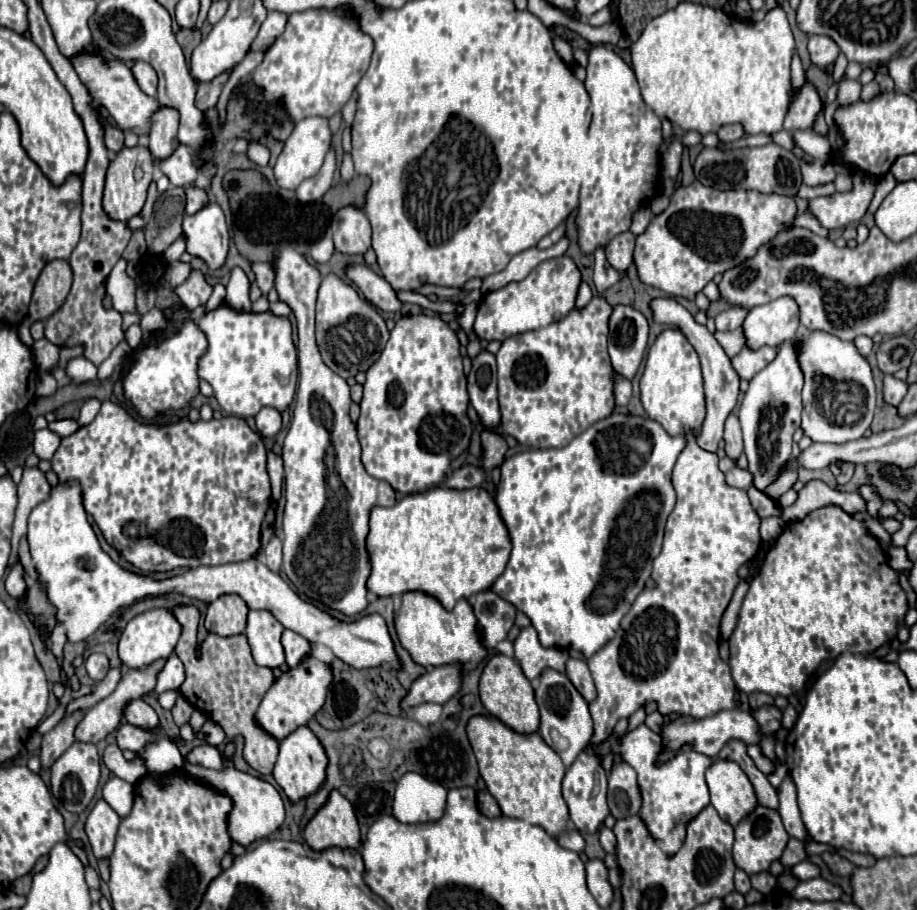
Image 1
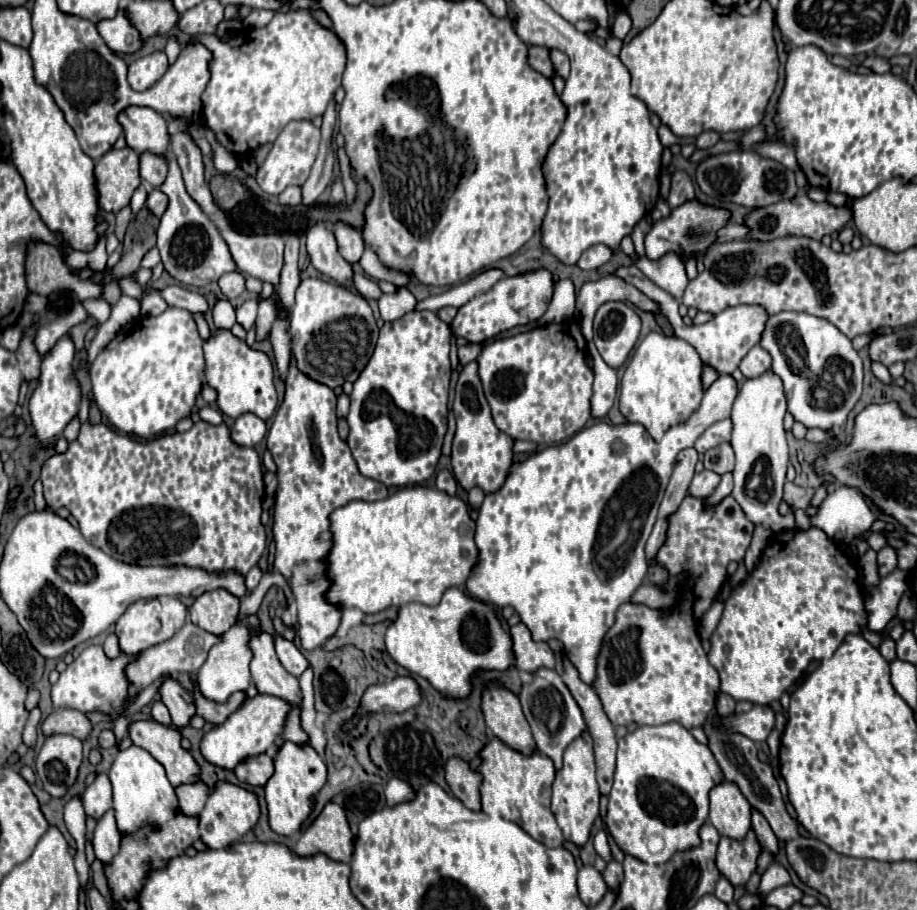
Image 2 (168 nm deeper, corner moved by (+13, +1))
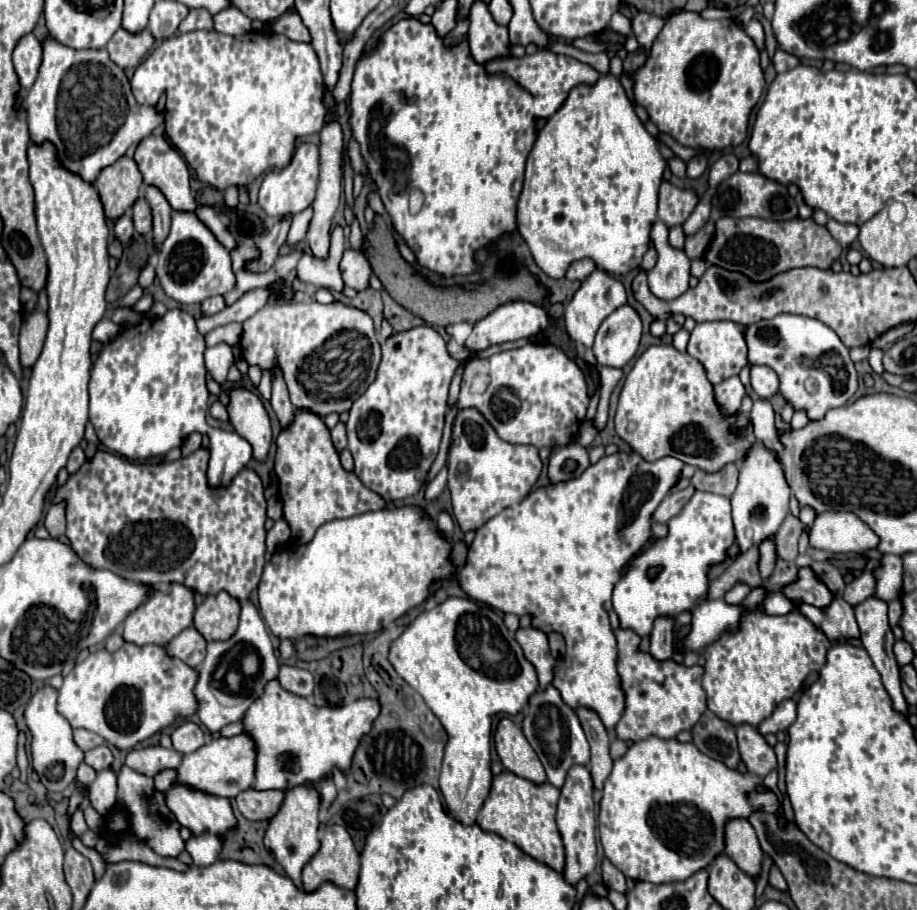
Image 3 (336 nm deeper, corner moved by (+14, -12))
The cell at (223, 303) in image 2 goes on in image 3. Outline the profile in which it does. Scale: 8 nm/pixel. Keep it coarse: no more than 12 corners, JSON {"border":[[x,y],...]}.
{"border":[[218,343],[204,351],[206,373],[226,381],[234,363],[230,345]]}

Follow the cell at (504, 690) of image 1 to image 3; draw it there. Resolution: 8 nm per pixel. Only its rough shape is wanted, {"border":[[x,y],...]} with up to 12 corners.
{"border":[[510,719],[498,723],[494,745],[506,771],[546,783],[538,755]]}

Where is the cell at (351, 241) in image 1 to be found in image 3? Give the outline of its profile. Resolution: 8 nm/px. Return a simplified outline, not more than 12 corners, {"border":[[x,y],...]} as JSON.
{"border":[[346,249],[340,261],[348,287],[370,287],[372,267],[360,251]]}

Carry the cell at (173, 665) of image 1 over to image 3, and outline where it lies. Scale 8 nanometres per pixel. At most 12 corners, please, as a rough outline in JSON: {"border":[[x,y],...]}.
{"border":[[186,721],[172,733],[180,755],[200,749],[206,735],[196,723]]}

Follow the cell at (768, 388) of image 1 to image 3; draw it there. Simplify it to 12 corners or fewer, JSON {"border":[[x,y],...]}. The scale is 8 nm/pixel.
{"border":[[754,445],[740,463],[732,519],[742,551],[778,531],[790,487]]}

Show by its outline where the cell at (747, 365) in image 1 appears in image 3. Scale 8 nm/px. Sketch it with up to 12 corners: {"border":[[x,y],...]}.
{"border":[[752,367],[750,383],[758,397],[770,399],[780,385],[774,369]]}

